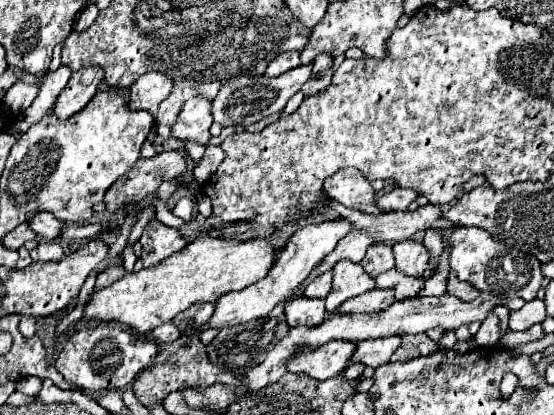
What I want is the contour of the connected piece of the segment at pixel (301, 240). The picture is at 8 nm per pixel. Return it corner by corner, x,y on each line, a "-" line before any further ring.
333,220
333,222
309,224
309,226
301,228
297,234
293,234
293,238
287,242
287,246
279,252
277,262
273,264
273,270
269,270
267,278
261,280
261,282
255,282
253,286
247,286
245,290
239,290
239,292
221,296
221,298
217,300
217,308
215,308
215,314
213,314
211,322
209,322
205,328
201,328
199,332
209,330
209,328
217,328
217,330
221,330
221,328
231,328
231,326
237,326
237,324
243,324
243,322
251,322
251,320
257,320
257,318
265,318
279,302
285,302
285,300
289,300
289,298
293,298
293,296
297,296
297,294
301,292
299,286
305,282
305,278
311,274
311,270
313,270
329,252
333,252
335,244
337,244
347,232
349,232
349,222
347,222
347,220

